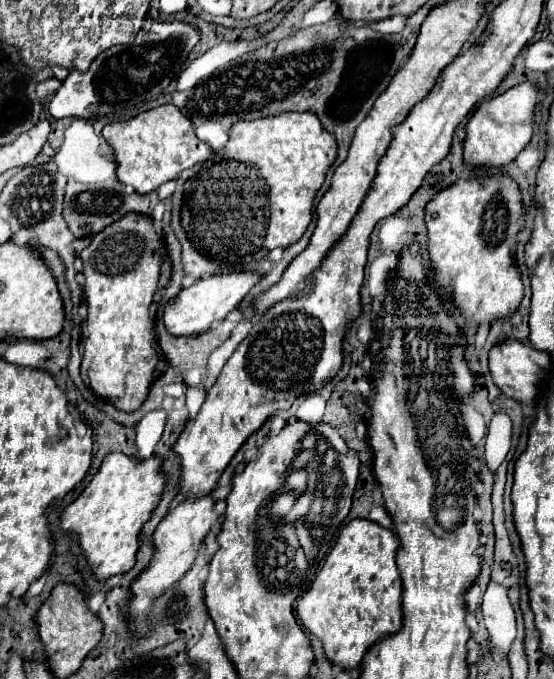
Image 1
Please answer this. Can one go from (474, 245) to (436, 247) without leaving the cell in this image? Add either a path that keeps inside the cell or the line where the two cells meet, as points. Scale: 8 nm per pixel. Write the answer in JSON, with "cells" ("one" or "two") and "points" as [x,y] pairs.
{"cells":"one","points":[[455,243]]}

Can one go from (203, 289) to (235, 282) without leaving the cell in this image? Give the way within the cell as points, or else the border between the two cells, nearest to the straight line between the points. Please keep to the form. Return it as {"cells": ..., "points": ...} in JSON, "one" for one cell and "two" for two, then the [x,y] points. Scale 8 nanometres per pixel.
{"cells":"one","points":[[219,295]]}

